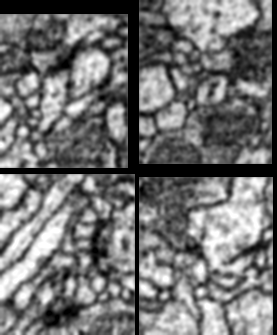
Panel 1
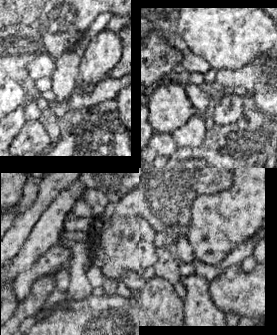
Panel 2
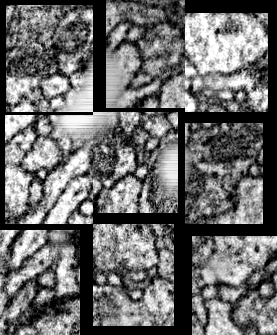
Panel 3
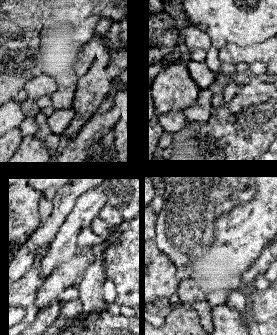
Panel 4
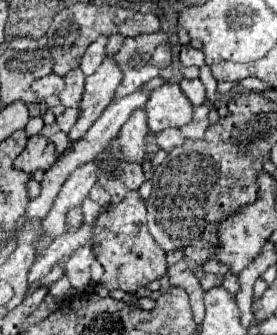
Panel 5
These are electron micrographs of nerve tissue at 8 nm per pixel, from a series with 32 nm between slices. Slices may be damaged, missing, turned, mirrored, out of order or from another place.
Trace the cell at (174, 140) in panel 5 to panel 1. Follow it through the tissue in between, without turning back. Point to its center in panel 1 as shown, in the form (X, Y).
(144, 127)

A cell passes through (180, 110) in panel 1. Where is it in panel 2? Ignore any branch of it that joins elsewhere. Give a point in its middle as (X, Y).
(192, 135)

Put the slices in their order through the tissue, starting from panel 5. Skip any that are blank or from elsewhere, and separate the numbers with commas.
5, 4, 3, 2, 1

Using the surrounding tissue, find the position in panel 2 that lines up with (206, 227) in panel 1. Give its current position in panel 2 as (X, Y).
(207, 215)

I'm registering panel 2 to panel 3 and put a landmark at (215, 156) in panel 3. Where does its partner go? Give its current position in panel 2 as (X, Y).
(231, 153)

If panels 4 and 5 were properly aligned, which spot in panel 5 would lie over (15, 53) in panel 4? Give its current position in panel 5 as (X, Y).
(23, 51)

